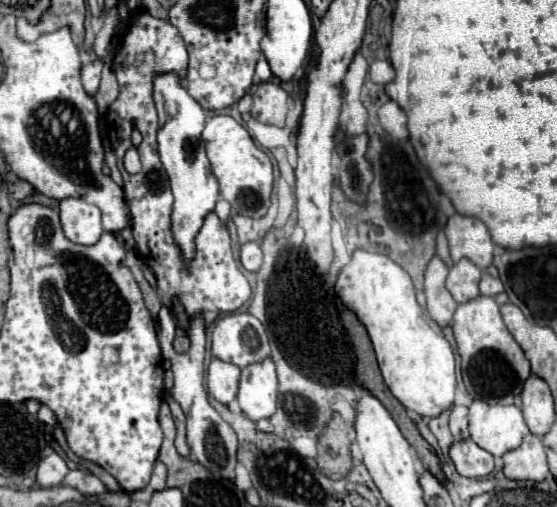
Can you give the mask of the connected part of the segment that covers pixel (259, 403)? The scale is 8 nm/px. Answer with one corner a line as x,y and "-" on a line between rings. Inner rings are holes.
272,357
242,367
236,399
240,403
240,409
252,421
274,415
276,395
278,395
278,379

